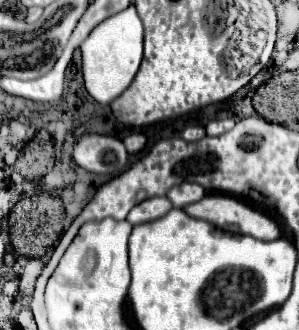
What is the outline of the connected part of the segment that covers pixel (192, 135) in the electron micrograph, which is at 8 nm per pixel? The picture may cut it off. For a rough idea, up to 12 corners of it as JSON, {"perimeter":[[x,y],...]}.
{"perimeter":[[188,126],[180,134],[186,142],[196,142],[206,136],[202,126]]}

